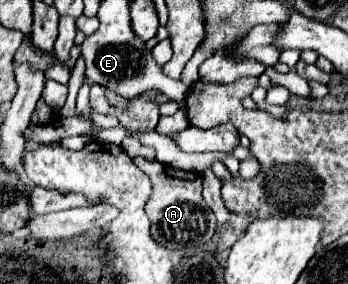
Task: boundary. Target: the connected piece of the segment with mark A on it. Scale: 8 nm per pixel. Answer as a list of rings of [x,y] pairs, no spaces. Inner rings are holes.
[[[134,157],[132,159],[138,169],[142,169],[150,181],[152,181],[152,197],[146,203],[146,215],[152,221],[152,237],[158,245],[164,245],[166,249],[180,249],[180,247],[192,247],[192,245],[204,245],[212,239],[216,233],[216,217],[208,205],[204,205],[202,199],[202,181],[198,173],[174,169],[170,165],[164,165],[156,159],[144,159]]]

